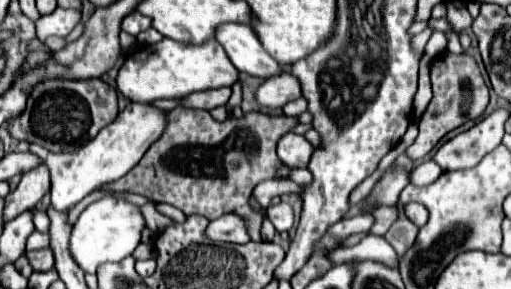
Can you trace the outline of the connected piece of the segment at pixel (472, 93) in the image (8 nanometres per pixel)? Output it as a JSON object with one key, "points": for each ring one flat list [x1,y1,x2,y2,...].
{"points":[[444,52,444,54,436,56,432,62,430,78,432,78,434,96,432,96,426,112,420,118,420,134,418,134,416,142,406,150,406,156,410,160,424,158,440,142,442,136,446,136,450,130,462,126,466,120,478,118,488,104,488,88,480,76,476,62,466,54,456,56,452,52]]}

